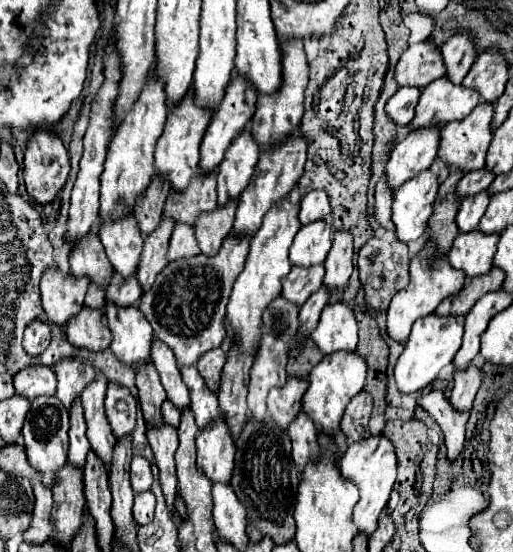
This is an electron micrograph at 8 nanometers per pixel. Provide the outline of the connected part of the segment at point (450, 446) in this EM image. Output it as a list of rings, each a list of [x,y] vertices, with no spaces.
[[[431,390],[419,400],[419,406],[433,416],[433,420],[441,426],[447,444],[447,458],[455,460],[465,442],[465,424],[469,420],[469,412],[459,412],[451,406],[449,398],[441,390]]]

